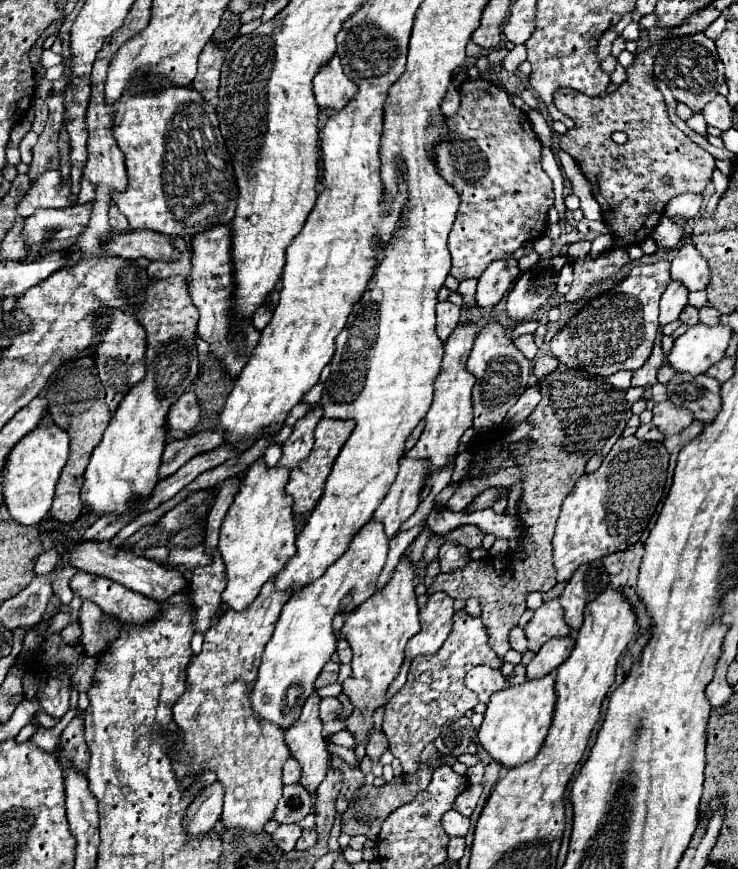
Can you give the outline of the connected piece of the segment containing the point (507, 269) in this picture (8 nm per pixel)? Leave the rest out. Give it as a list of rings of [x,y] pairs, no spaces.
[[[513,255],[503,257],[503,261],[493,261],[491,265],[487,265],[483,275],[479,277],[477,295],[475,295],[477,305],[491,309],[495,303],[499,303],[503,295],[511,289],[513,281],[519,277],[519,273],[521,269]]]

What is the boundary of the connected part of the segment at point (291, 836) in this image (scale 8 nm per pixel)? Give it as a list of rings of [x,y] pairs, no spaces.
[[[281,825],[271,837],[273,837],[273,843],[279,849],[283,849],[285,853],[289,853],[289,851],[295,849],[295,843],[301,837],[301,833],[303,833],[303,829],[299,825]]]

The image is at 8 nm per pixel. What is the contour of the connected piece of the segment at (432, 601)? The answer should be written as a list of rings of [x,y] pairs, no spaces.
[[[437,591],[429,595],[427,605],[419,611],[421,631],[409,639],[405,659],[437,653],[453,627],[453,613],[453,599],[447,593]]]

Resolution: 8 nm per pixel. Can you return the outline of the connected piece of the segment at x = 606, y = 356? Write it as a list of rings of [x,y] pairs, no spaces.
[[[667,259],[649,265],[635,265],[621,283],[617,283],[609,293],[587,301],[577,315],[573,315],[569,323],[553,335],[549,341],[553,357],[567,367],[587,369],[601,377],[609,377],[621,369],[639,369],[651,355],[659,325],[659,299],[669,283]]]

